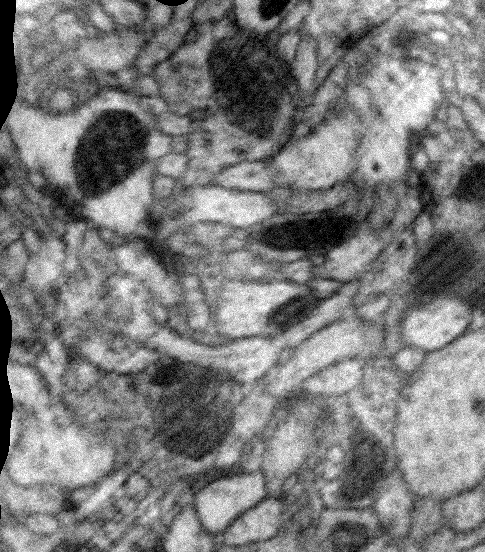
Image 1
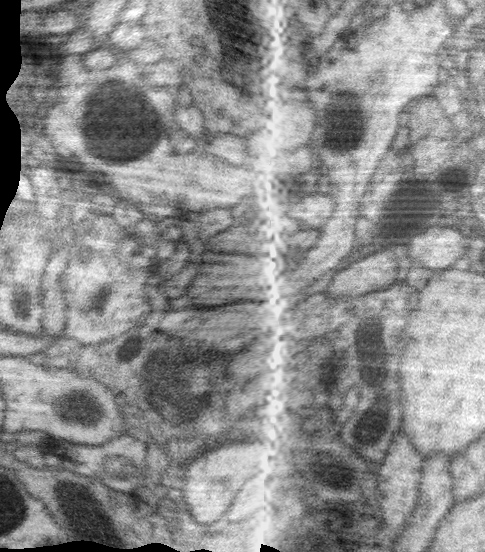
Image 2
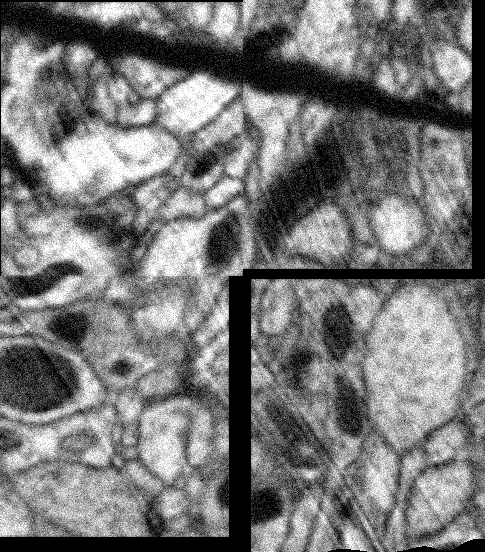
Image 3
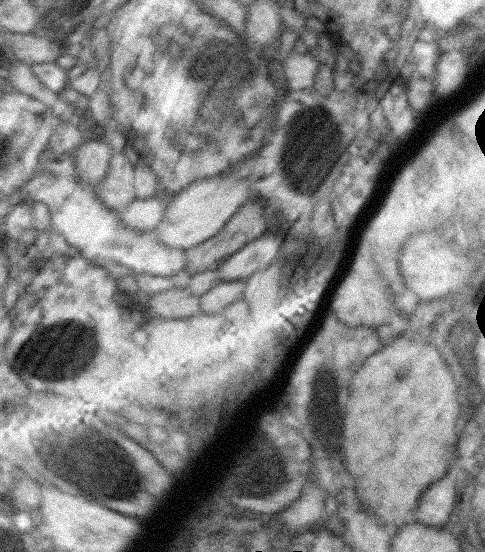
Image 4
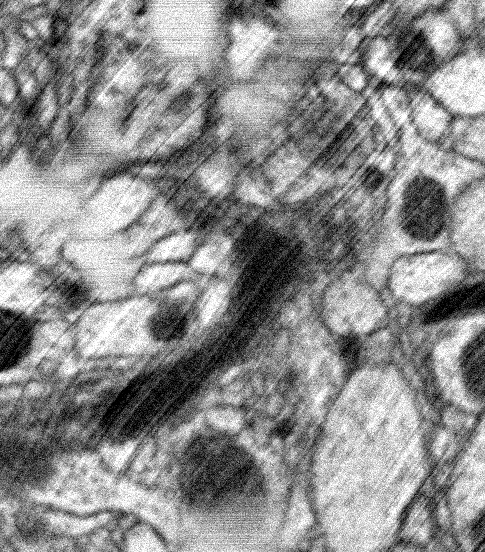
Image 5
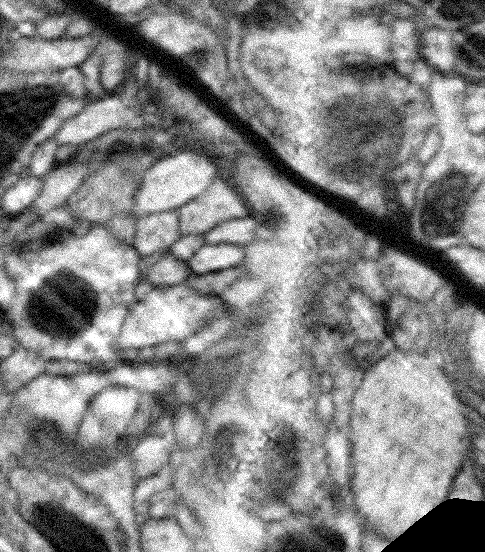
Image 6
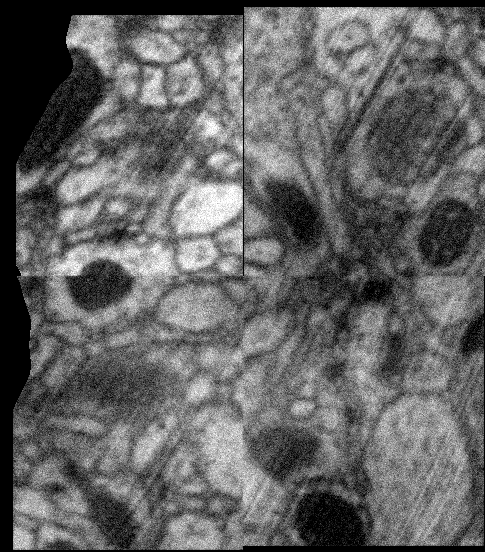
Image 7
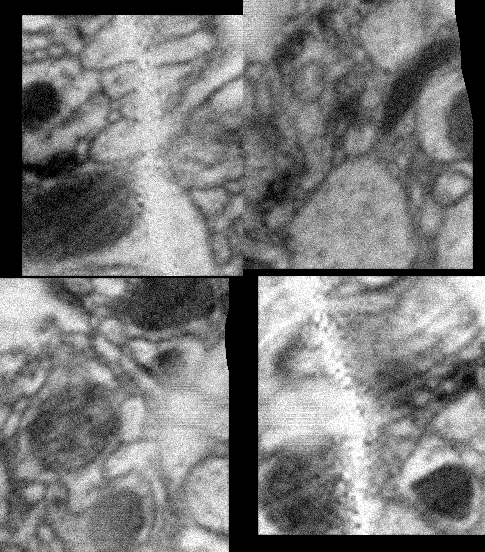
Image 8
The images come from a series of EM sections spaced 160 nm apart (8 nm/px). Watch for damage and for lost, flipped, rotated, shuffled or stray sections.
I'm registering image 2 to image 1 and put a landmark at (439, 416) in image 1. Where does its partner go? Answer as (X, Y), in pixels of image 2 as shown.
(445, 337)

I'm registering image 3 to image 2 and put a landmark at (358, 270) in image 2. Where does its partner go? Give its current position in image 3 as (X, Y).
(287, 231)

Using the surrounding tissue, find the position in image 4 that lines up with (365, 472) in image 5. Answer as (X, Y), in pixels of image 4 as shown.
(387, 453)

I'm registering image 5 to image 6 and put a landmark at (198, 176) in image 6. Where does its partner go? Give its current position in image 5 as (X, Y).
(121, 210)

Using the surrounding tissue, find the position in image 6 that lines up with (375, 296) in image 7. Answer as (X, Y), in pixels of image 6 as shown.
(359, 260)

